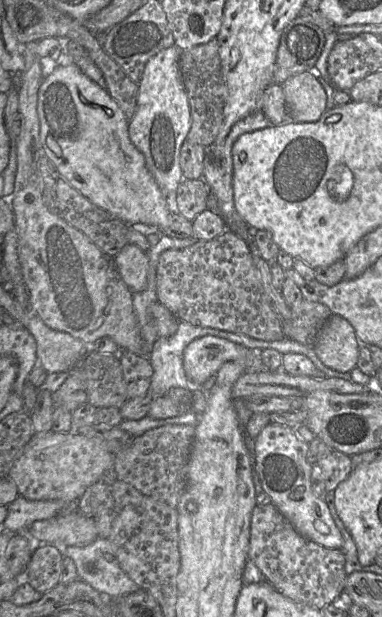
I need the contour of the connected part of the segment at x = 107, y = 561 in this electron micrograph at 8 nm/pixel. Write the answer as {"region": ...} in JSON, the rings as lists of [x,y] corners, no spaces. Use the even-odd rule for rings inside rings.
{"region":[[[97,538],[88,545],[67,546],[61,550],[75,563],[78,577],[103,595],[120,598],[140,589],[120,567],[109,539]]]}

